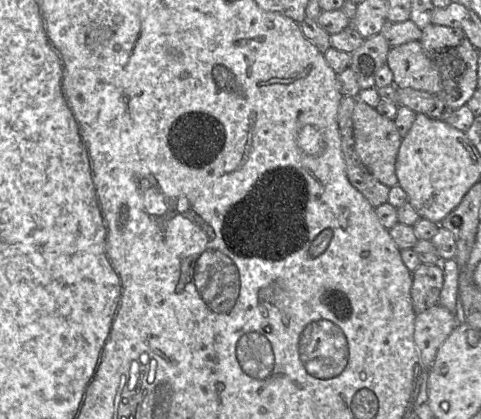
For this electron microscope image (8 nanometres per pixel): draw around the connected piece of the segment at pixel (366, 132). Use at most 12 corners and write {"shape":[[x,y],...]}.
{"shape":[[357,99],[356,153],[372,176],[398,185],[403,138],[394,120]]}

